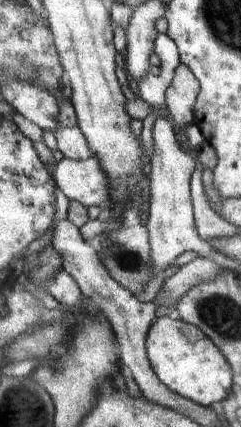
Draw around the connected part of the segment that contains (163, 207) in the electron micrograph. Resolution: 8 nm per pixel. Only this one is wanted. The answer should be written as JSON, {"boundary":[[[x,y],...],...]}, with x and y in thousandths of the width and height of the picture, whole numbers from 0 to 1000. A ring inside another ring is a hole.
{"boundary":[[[651,274],[635,290],[635,363],[614,368],[622,433],[610,443],[610,513],[598,525],[618,546],[627,621],[651,642],[685,635],[768,588],[817,593],[838,604],[929,618],[917,593],[896,590],[876,567],[838,562],[809,536],[805,499],[788,464],[788,419],[813,377],[759,354],[734,326],[743,304],[689,274]]]}

